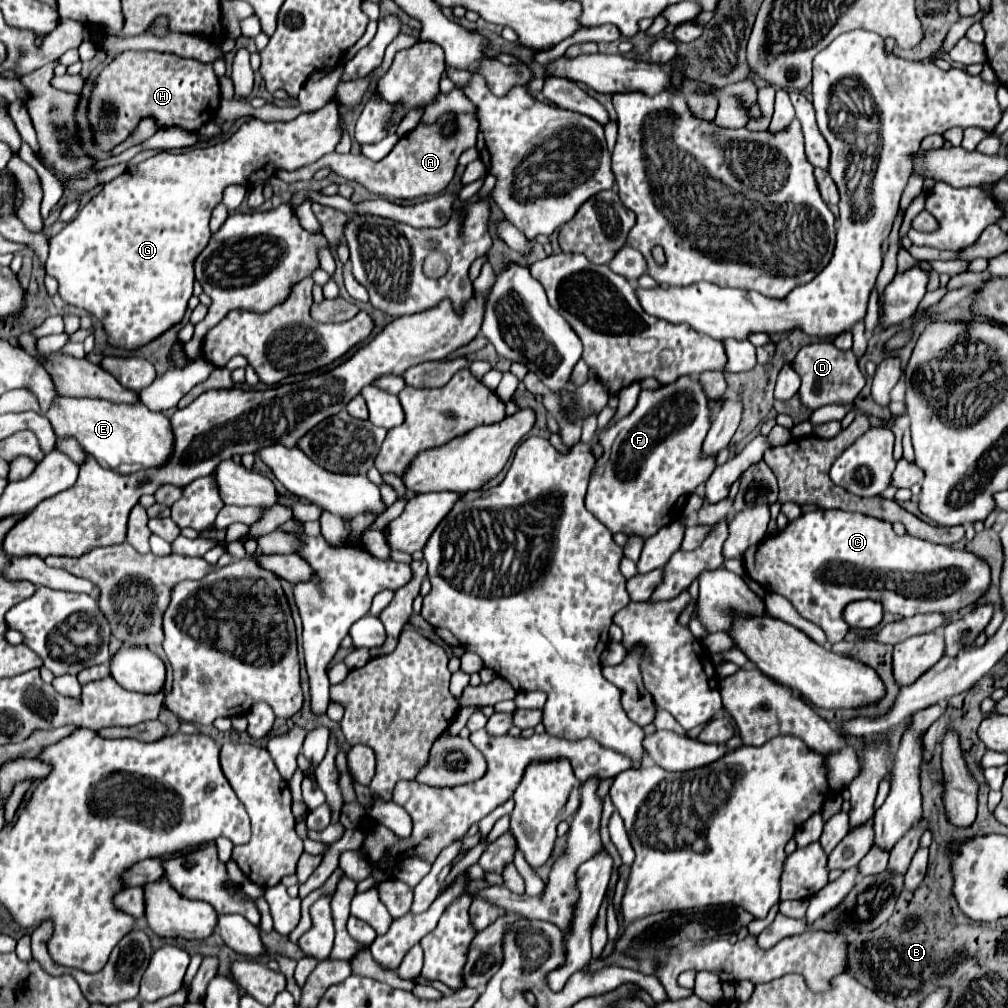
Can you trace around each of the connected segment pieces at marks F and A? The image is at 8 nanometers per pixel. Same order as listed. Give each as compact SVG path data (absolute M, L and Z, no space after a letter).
M680 376L670 384L662 384L656 390L642 390L636 408L620 418L610 428L602 430L598 444L602 446L602 456L596 458L588 494L586 508L612 532L640 534L644 538L654 536L662 526L672 524L674 516L680 518L688 494L692 494L702 482L710 478L710 472L716 468L716 456L704 456L702 442L710 428L710 408L708 398L700 380L694 376Z
M466 112L466 114L456 114L456 128L452 134L442 134L444 124L450 120L452 116L444 114L442 118L438 118L434 124L418 124L412 132L408 132L406 136L402 136L398 140L398 144L392 148L392 152L380 160L380 162L372 162L366 156L358 154L338 154L338 152L330 152L326 156L322 156L318 162L302 166L298 170L286 172L286 170L278 170L276 178L284 180L284 182L298 182L298 180L310 180L314 176L316 170L330 166L338 176L346 178L346 180L354 180L358 184L362 184L364 188L368 188L372 194L378 196L386 196L386 198L402 198L402 200L414 200L414 198L422 198L422 196L436 196L440 194L448 182L452 180L456 166L458 166L458 158L464 150L472 148L476 144L476 132L478 132L478 120L474 114Z

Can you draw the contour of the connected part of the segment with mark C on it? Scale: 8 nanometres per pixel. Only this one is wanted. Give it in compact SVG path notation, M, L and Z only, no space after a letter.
M814 510L788 522L782 532L776 532L746 550L744 568L766 592L788 598L802 618L820 626L826 632L826 646L844 640L848 634L848 624L842 612L850 602L870 598L882 602L886 612L908 618L926 612L956 612L972 606L990 586L988 564L970 556L970 552L938 546L910 534L896 536L892 524L886 520L840 510Z

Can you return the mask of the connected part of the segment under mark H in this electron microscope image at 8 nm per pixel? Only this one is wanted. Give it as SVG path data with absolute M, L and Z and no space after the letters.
M124 50L94 78L88 98L88 122L94 134L94 142L102 150L112 150L136 130L142 118L152 118L158 128L176 126L188 132L198 132L204 124L216 118L218 106L220 106L220 88L212 64L200 64L196 60L186 60L176 54L164 54L154 50Z

